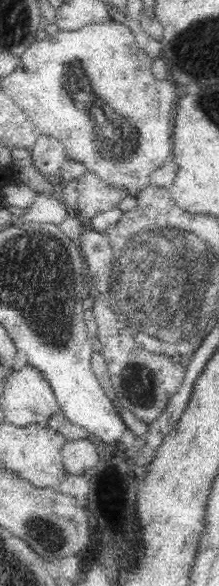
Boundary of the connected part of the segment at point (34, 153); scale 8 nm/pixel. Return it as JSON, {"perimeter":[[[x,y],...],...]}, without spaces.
{"perimeter":[[[40,135],[30,151],[32,166],[41,175],[53,181],[65,163],[64,147],[60,141]]]}

